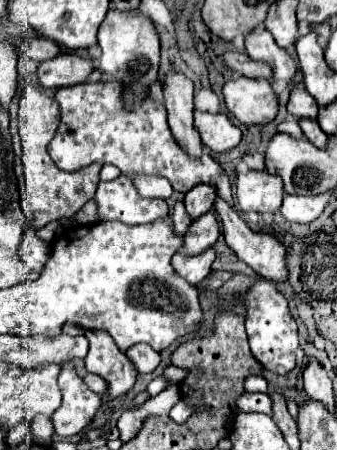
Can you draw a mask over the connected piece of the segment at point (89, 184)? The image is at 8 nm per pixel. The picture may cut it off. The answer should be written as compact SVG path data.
M31 83L25 87L21 95L21 107L19 107L19 133L23 141L23 165L25 165L25 177L27 177L27 195L31 203L31 215L33 215L33 229L45 227L49 221L55 219L69 219L73 217L93 195L99 185L99 171L101 165L93 163L79 171L59 171L55 163L51 161L48 153L49 141L53 139L59 123L59 105L53 97L47 97L41 87Z

